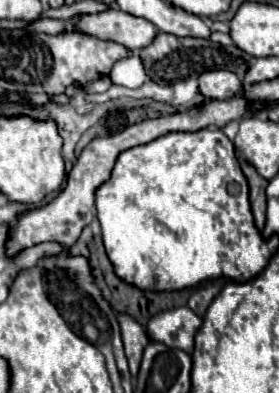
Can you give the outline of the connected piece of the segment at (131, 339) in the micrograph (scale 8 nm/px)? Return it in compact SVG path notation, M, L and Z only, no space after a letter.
M118 315L118 319L120 319L120 327L122 327L122 339L124 339L126 357L130 363L130 373L136 375L140 359L142 359L142 349L148 345L150 339L148 339L146 329L140 323L136 323L132 317Z

